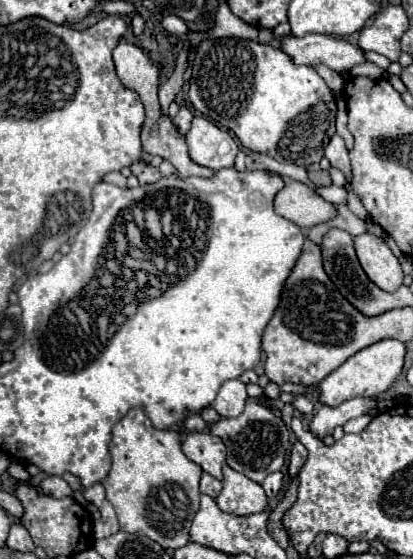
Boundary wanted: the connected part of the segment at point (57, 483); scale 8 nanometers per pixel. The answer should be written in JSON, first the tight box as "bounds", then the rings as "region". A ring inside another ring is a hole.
{"bounds":[39,477,73,499],"region":[[[47,477],[39,487],[43,489],[43,493],[47,493],[51,497],[57,497],[57,499],[63,499],[63,497],[73,495],[71,485],[63,477]]]}

